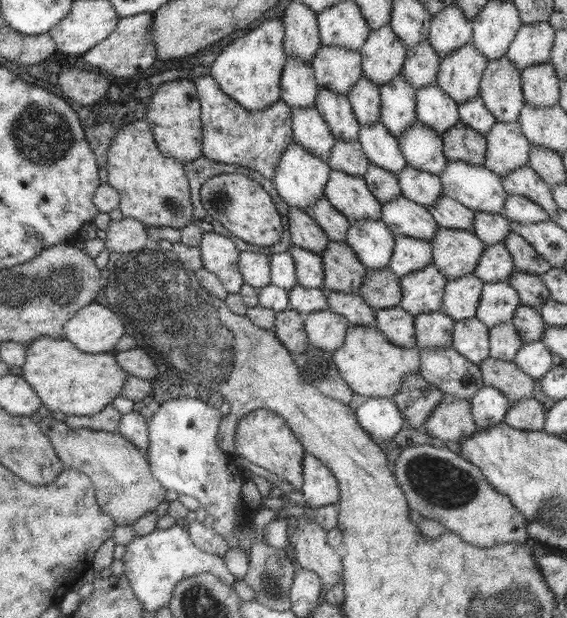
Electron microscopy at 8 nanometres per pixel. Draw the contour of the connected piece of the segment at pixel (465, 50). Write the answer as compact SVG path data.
M471 39L441 58L436 83L453 101L461 105L479 96L487 65L488 58L478 51Z

